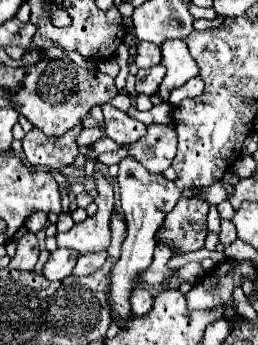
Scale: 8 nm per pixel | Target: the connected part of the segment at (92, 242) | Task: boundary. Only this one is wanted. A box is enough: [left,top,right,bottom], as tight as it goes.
[56,172,114,254]

